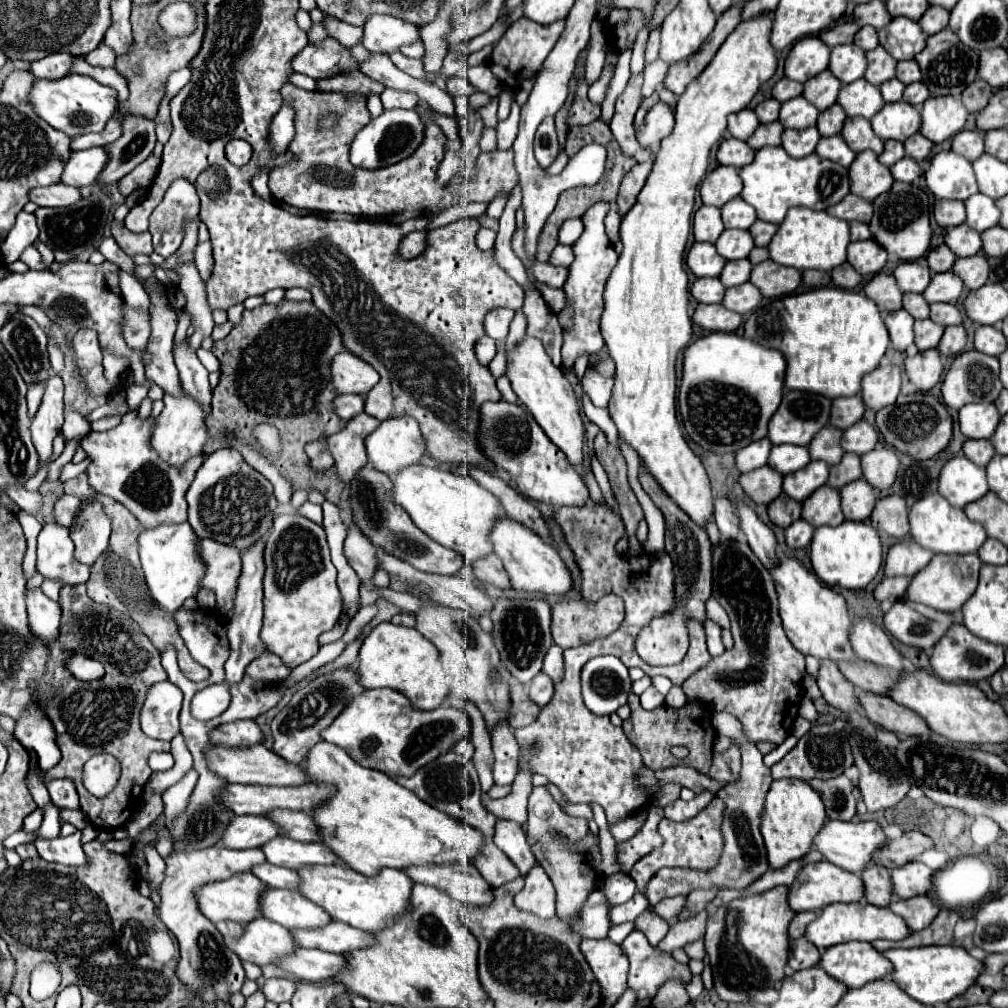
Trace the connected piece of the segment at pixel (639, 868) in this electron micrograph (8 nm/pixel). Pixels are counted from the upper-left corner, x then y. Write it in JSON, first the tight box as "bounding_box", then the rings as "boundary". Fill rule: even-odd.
{"bounding_box":[631,798,723,888],"boundary":[[[715,798],[701,814],[685,822],[673,822],[664,818],[658,825],[658,832],[664,839],[663,846],[641,858],[631,870],[631,878],[637,882],[637,888],[645,888],[651,876],[665,866],[681,866],[681,868],[685,866],[697,870],[713,868],[713,864],[717,864],[717,856],[721,854],[721,844],[723,844],[721,812],[723,812],[723,804],[721,800]]]}

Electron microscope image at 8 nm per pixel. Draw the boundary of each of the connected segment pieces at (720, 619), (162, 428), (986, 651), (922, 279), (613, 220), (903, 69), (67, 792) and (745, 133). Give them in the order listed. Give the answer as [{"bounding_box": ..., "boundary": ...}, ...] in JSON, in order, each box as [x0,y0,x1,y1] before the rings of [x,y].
[{"bounding_box":[707,600,731,628],"boundary":[[[709,600],[709,604],[707,604],[707,618],[709,620],[713,620],[713,622],[717,622],[721,628],[731,628],[731,622],[729,622],[729,616],[727,616],[727,612],[717,604],[717,600]]]},{"bounding_box":[149,394,215,468],"boundary":[[[167,394],[163,398],[163,402],[165,402],[165,408],[155,418],[155,428],[153,428],[149,444],[163,462],[167,462],[173,468],[181,468],[193,456],[201,456],[203,446],[209,444],[209,440],[215,440],[215,436],[211,436],[207,430],[203,409],[199,402],[189,400],[189,396],[185,396],[185,394],[177,400],[173,400],[173,396]]]},{"bounding_box":[929,624,1005,682],"boundary":[[[955,624],[937,642],[937,648],[935,648],[933,656],[929,658],[929,662],[931,662],[931,668],[935,670],[935,674],[943,680],[975,682],[975,680],[981,680],[981,678],[991,678],[1005,664],[1005,658],[1003,658],[1003,646],[985,642],[985,640],[973,636],[963,624]]]},{"bounding_box":[895,260,931,292],"boundary":[[[925,260],[901,262],[895,268],[895,278],[903,292],[923,292],[931,282],[931,270]]]},{"bounding_box":[605,204,621,242],"boundary":[[[613,204],[609,214],[605,216],[605,228],[607,228],[607,236],[611,242],[619,240],[619,222],[621,222],[621,214],[617,212],[617,206]]]},{"bounding_box":[897,60,921,84],"boundary":[[[905,60],[905,62],[899,62],[897,64],[897,78],[903,82],[903,84],[913,84],[913,82],[919,82],[921,80],[921,68],[915,60]]]},{"bounding_box":[47,780,81,810],"boundary":[[[53,780],[49,786],[47,786],[49,794],[51,794],[51,800],[55,806],[59,808],[69,808],[69,810],[79,810],[81,804],[79,804],[79,796],[77,796],[77,790],[73,786],[71,780]]]},{"bounding_box":[727,108,759,140],"boundary":[[[745,108],[745,110],[729,116],[729,126],[727,126],[727,130],[731,132],[733,138],[749,140],[749,136],[757,130],[757,126],[759,126],[759,120],[757,120],[755,112],[753,112],[751,108]]]}]

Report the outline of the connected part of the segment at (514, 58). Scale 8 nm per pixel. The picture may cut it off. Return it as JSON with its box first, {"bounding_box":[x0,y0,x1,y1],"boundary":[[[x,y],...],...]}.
{"bounding_box":[491,5,565,94],"boundary":[[[520,5],[519,9],[511,9],[507,17],[513,24],[501,36],[501,40],[495,44],[495,50],[491,56],[491,70],[501,80],[503,90],[517,94],[517,90],[521,88],[523,82],[513,82],[513,80],[531,80],[537,74],[537,68],[541,68],[545,56],[553,50],[553,44],[559,40],[561,32],[565,28],[565,20],[557,20],[553,24],[547,24],[547,26],[537,24],[537,22],[523,17],[523,5]]]}

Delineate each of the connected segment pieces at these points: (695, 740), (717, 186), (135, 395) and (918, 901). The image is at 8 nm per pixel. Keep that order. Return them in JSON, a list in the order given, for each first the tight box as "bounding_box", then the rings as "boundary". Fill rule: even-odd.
[{"bounding_box":[623,694,715,774],"boundary":[[[629,694],[629,706],[631,706],[631,718],[623,722],[623,732],[633,742],[633,746],[639,748],[643,756],[643,764],[647,768],[669,768],[677,764],[685,764],[691,768],[697,768],[697,772],[705,774],[711,764],[711,746],[715,740],[713,726],[709,724],[711,712],[703,706],[683,706],[681,710],[675,708],[655,708],[651,712],[645,712],[639,704],[639,696]],[[673,746],[685,746],[689,750],[689,756],[679,760],[671,754]]]},{"bounding_box":[699,166,743,208],"boundary":[[[733,166],[715,168],[711,174],[707,174],[707,178],[699,188],[703,204],[713,204],[717,208],[739,196],[741,190],[743,190],[743,182],[739,178],[737,168]]]},{"bounding_box":[127,378,155,410],"boundary":[[[145,378],[145,384],[133,384],[133,386],[127,388],[127,404],[129,404],[131,410],[137,410],[139,408],[141,400],[147,396],[147,392],[149,392],[149,388],[153,384],[155,382],[151,378]]]},{"bounding_box":[889,896,939,932],"boundary":[[[915,896],[909,900],[895,900],[889,904],[889,910],[901,916],[911,932],[917,932],[931,924],[939,908],[929,900],[929,896]]]}]

